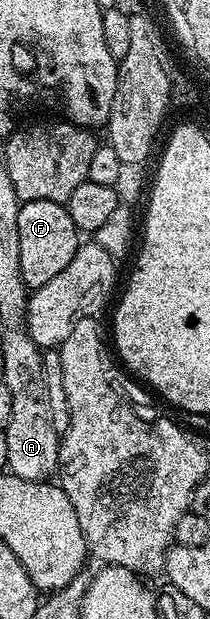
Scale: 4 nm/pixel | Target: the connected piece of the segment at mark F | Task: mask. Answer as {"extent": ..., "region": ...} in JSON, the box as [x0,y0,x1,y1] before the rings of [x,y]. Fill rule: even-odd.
{"extent":[17,200,81,291],"region":[[[33,200],[22,203],[17,212],[17,252],[19,275],[28,291],[35,291],[47,284],[57,272],[63,271],[73,260],[81,245],[81,231],[73,224],[66,205],[53,200]]]}

